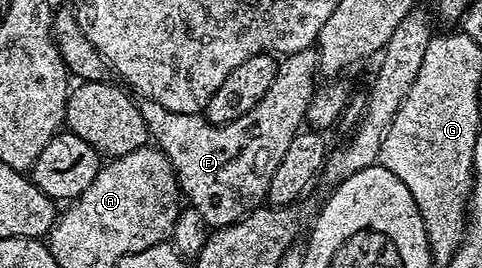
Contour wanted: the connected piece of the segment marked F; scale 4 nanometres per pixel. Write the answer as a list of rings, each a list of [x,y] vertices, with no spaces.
[[[311,48],[285,55],[278,63],[276,80],[272,80],[271,87],[264,94],[264,100],[260,100],[260,104],[256,104],[252,112],[240,116],[240,120],[232,120],[223,126],[214,125],[201,113],[172,112],[164,108],[164,104],[156,104],[156,100],[142,98],[138,102],[153,145],[161,150],[174,166],[185,201],[193,210],[200,212],[207,227],[231,226],[232,223],[247,218],[253,210],[259,209],[266,202],[266,193],[272,184],[276,168],[280,168],[280,160],[284,160],[284,152],[288,152],[292,140],[306,122],[310,101],[320,82],[319,74],[317,49]]]

